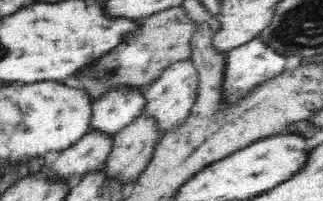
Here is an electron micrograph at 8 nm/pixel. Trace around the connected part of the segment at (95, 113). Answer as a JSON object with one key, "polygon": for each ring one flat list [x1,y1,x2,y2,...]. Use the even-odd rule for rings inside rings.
{"polygon":[[144,88,110,90,92,106,90,132,114,137,122,128,131,125,144,109]]}

